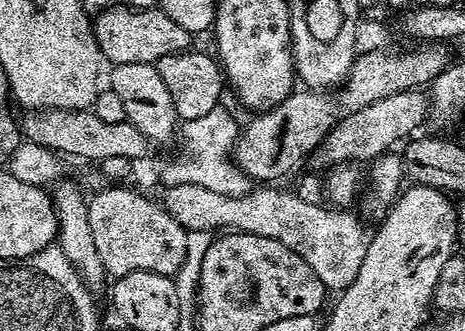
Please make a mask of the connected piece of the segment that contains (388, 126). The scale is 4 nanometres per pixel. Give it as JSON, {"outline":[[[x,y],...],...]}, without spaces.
{"outline":[[[419,89],[393,93],[393,97],[381,97],[381,101],[373,101],[373,105],[365,105],[365,109],[340,121],[311,152],[309,163],[315,167],[330,168],[332,165],[351,165],[359,161],[355,159],[370,161],[388,154],[398,139],[406,140],[418,132],[415,130],[422,125],[423,119],[425,123],[425,112],[428,107],[428,96]]]}

